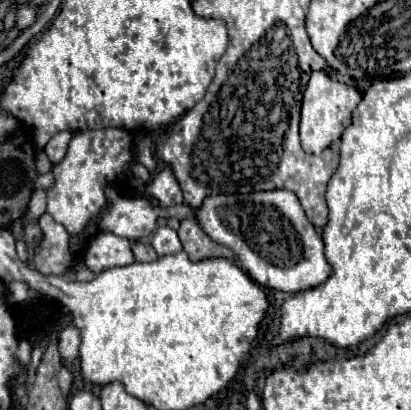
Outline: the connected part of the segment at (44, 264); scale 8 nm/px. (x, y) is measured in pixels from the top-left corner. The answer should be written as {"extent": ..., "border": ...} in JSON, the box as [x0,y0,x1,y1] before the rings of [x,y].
{"extent":[34,213,74,275],"border":[[[44,213],[40,217],[40,225],[44,231],[44,241],[40,243],[34,263],[36,271],[42,275],[66,275],[72,271],[74,255],[68,245],[68,231],[52,219],[50,213]]]}

